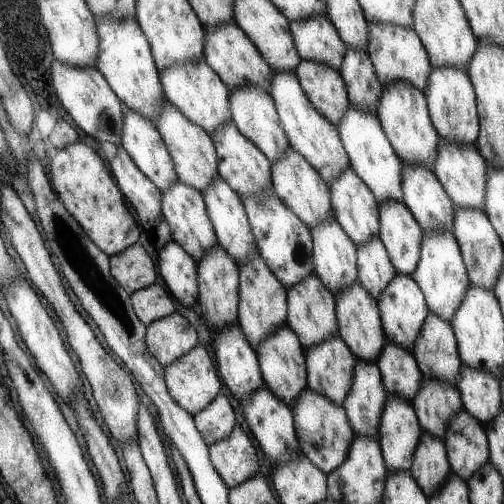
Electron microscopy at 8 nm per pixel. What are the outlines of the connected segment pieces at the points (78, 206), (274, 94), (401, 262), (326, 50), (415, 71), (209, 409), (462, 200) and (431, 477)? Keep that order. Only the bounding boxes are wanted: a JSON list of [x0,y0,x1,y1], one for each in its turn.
[[46,139,140,257],[271,70,351,186],[379,200,424,276],[290,13,348,71],[367,21,433,92],[194,395,236,445],[435,139,488,210],[409,431,452,499]]

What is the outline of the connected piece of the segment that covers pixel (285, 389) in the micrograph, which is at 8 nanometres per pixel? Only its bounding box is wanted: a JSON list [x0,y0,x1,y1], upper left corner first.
[255,324,308,410]

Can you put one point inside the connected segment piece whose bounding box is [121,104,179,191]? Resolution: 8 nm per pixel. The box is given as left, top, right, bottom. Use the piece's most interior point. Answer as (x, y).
(143, 141)

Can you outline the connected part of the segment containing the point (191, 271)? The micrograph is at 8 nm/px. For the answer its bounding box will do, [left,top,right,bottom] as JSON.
[158,241,199,307]

